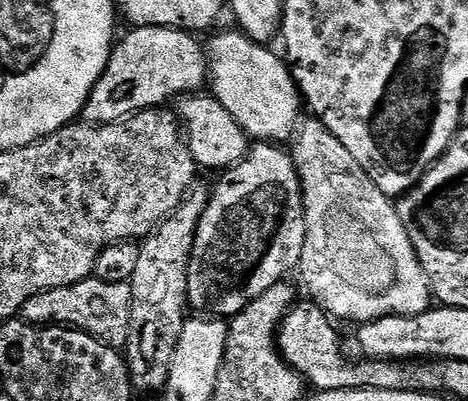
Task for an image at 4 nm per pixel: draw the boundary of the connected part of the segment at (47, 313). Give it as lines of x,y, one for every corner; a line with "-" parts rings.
96,279
81,280
72,286
44,290
24,302
21,319
35,326
65,326
87,332
103,340
109,348
125,349
128,330
132,322
132,290
129,283
100,282

